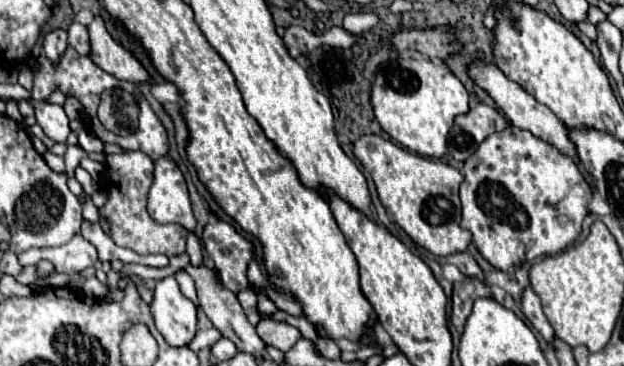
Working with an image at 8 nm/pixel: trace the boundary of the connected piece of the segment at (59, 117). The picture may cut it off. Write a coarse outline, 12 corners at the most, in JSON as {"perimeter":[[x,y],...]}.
{"perimeter":[[32,102],[36,120],[54,142],[66,144],[70,130],[64,108]]}

